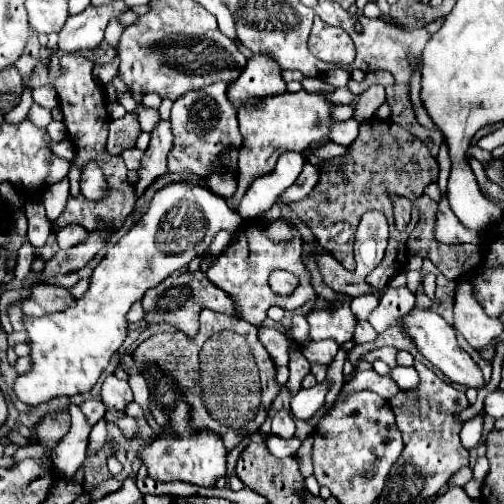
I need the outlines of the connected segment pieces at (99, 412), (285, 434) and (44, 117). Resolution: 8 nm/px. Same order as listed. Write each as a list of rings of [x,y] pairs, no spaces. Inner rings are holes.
[[[90,399],[80,409],[84,411],[84,415],[86,415],[90,425],[98,423],[100,419],[104,419],[104,413],[106,413],[106,407],[104,407],[104,403],[100,403],[100,399]]]
[[[278,411],[272,417],[272,433],[282,439],[294,437],[294,419],[286,411]]]
[[[32,103],[30,111],[28,111],[28,119],[36,125],[36,127],[46,127],[50,121],[52,121],[52,115],[48,109],[40,107],[38,103]]]

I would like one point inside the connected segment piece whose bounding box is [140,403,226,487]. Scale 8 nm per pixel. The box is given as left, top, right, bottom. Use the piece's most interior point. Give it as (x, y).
(200, 459)

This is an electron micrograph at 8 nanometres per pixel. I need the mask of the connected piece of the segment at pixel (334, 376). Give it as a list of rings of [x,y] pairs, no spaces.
[[[339,350],[334,360],[328,365],[326,378],[329,381],[329,389],[325,397],[325,414],[334,405],[336,397],[344,384],[343,366],[347,359],[346,352]]]

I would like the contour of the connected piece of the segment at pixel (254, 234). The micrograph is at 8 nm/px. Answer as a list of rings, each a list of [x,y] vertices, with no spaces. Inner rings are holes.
[[[252,221],[252,223],[248,223],[248,225],[242,225],[242,227],[238,229],[238,239],[236,239],[236,243],[232,245],[232,249],[224,251],[224,253],[214,261],[214,265],[208,269],[208,273],[206,273],[206,277],[208,277],[216,287],[220,287],[224,293],[228,293],[228,297],[234,301],[236,313],[238,313],[244,321],[248,321],[248,323],[252,323],[252,325],[256,325],[256,327],[260,327],[262,321],[266,319],[268,307],[278,305],[278,307],[282,307],[282,309],[294,311],[294,309],[302,307],[306,301],[310,301],[310,299],[316,297],[316,293],[314,293],[314,289],[312,289],[312,285],[310,285],[310,279],[308,279],[308,275],[306,275],[306,271],[304,271],[304,263],[302,263],[304,251],[302,251],[302,241],[300,241],[298,231],[296,231],[296,237],[294,237],[292,243],[288,243],[288,245],[276,245],[276,243],[272,243],[272,241],[266,237],[264,229],[266,229],[266,227],[260,225],[260,221]],[[272,269],[286,269],[286,271],[292,271],[294,275],[300,277],[300,285],[296,287],[296,291],[294,291],[290,297],[280,297],[280,295],[276,295],[276,293],[270,289],[270,285],[268,285],[268,275],[270,275]]]

